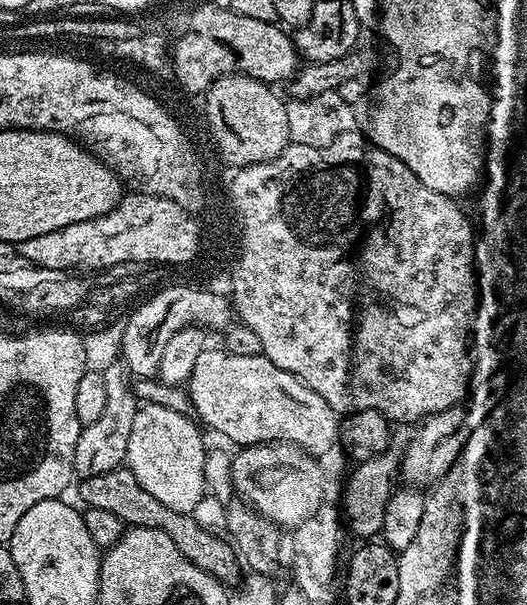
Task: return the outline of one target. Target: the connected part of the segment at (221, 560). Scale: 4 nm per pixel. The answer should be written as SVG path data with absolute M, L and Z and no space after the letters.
M118 468L113 471L103 472L99 476L91 476L84 479L81 485L81 498L84 505L91 509L103 509L119 516L119 520L125 523L126 527L132 528L142 526L143 528L155 528L167 532L171 540L175 540L175 548L191 560L203 572L215 576L220 582L226 584L236 583L242 577L243 562L235 549L234 543L228 537L220 538L217 534L212 534L205 526L200 526L196 522L193 514L183 514L172 511L166 504L161 504L155 496L140 486L139 480L128 468Z

